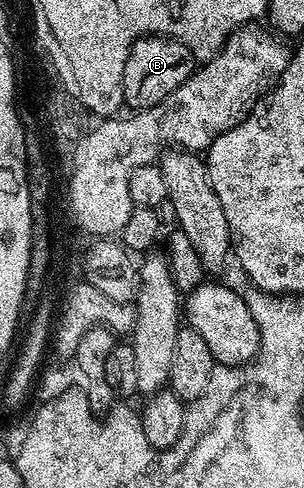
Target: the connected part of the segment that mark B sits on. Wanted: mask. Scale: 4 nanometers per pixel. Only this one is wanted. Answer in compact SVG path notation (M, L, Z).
M143 34L129 50L123 75L123 102L128 109L142 110L157 106L195 73L197 61L179 40L162 34Z

